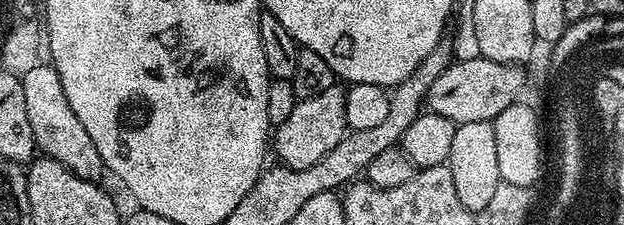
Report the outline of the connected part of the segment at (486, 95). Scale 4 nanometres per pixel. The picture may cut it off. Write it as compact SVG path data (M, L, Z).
M484 56L472 61L451 62L448 68L429 88L426 107L430 111L449 118L456 126L465 122L492 122L505 110L505 106L520 99L519 91L523 88L524 69L517 64L502 64L486 60Z

